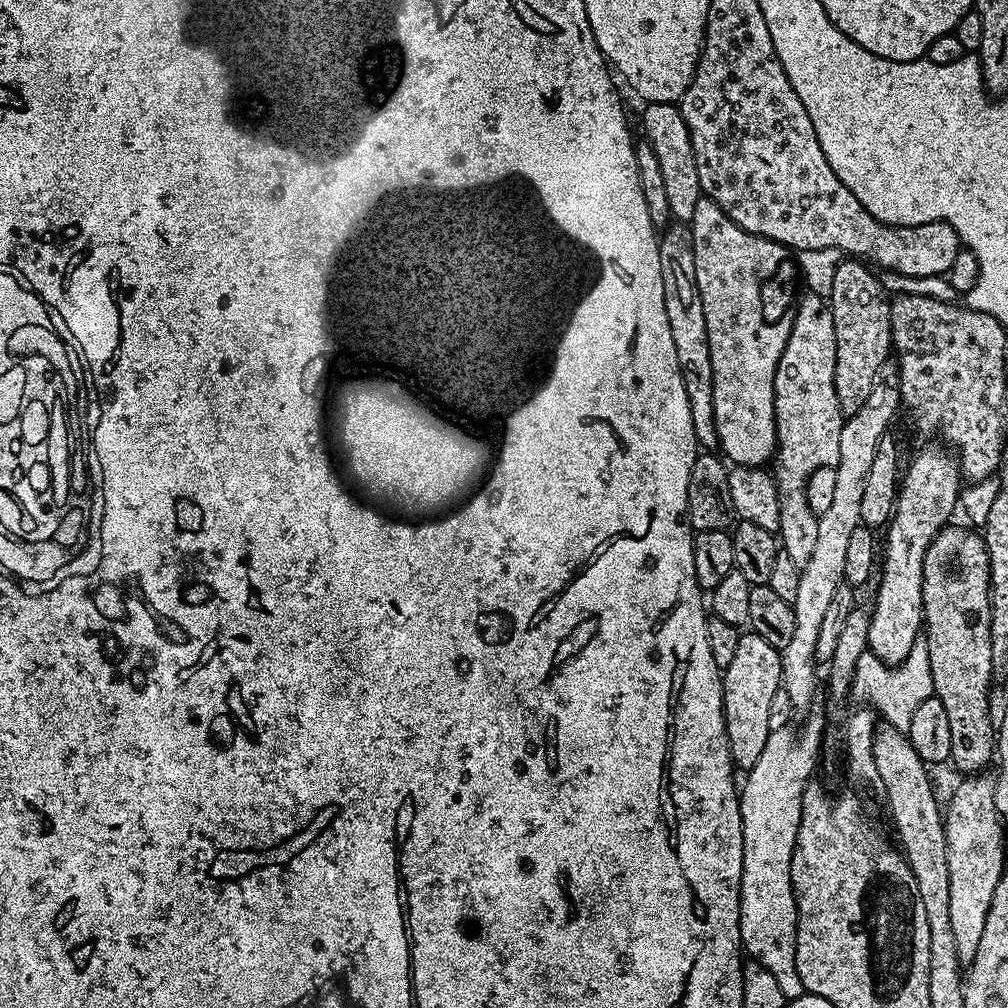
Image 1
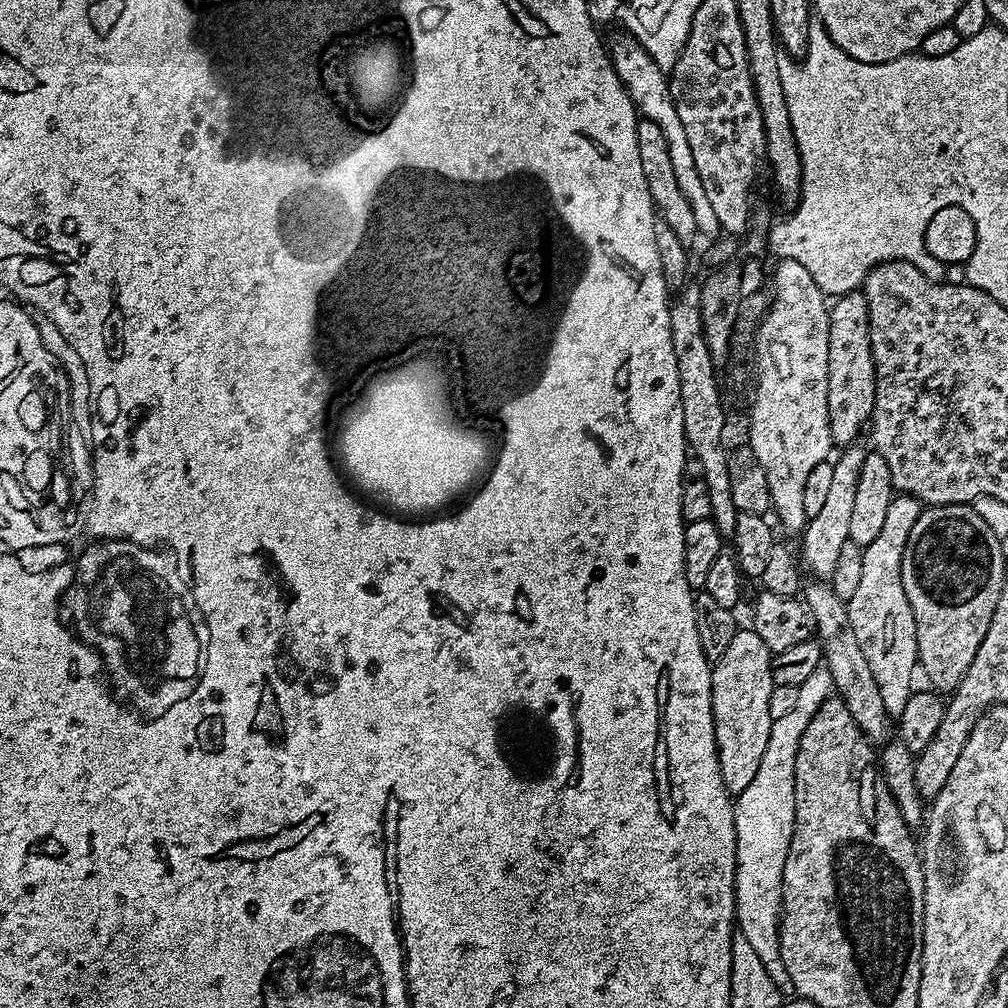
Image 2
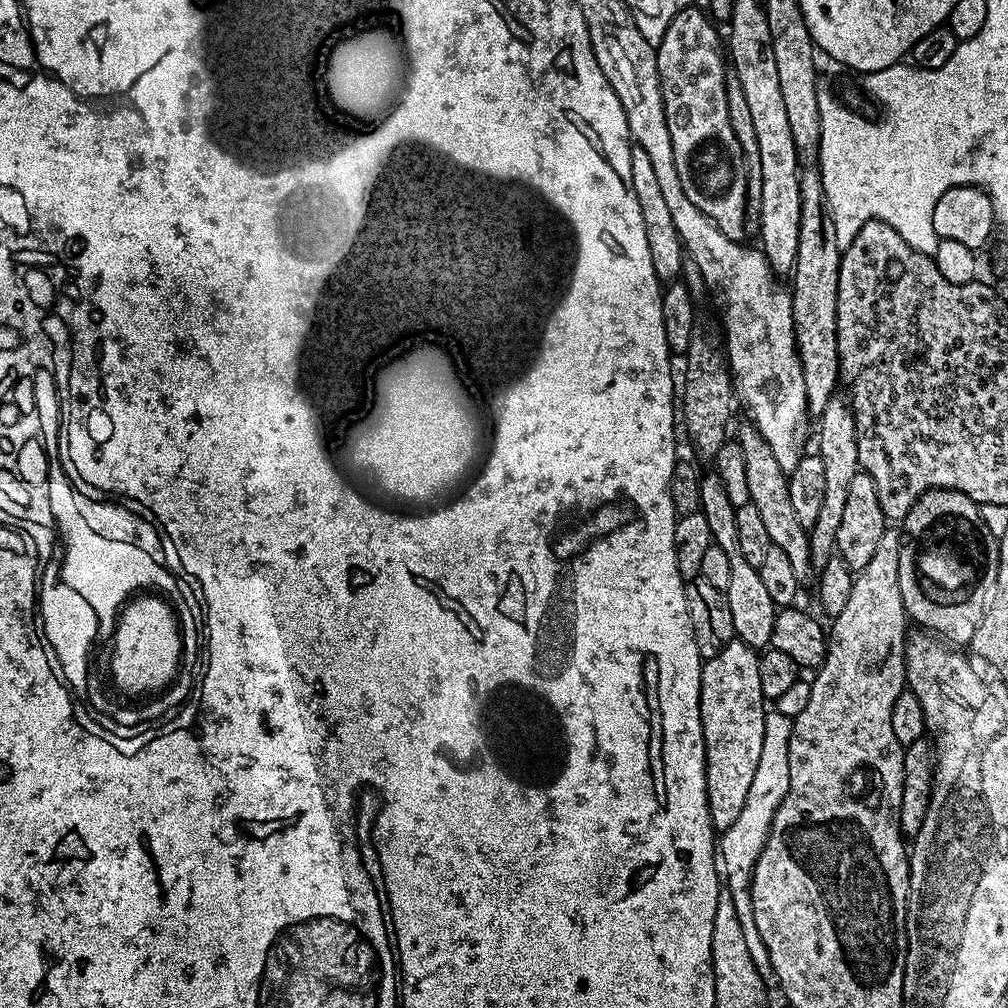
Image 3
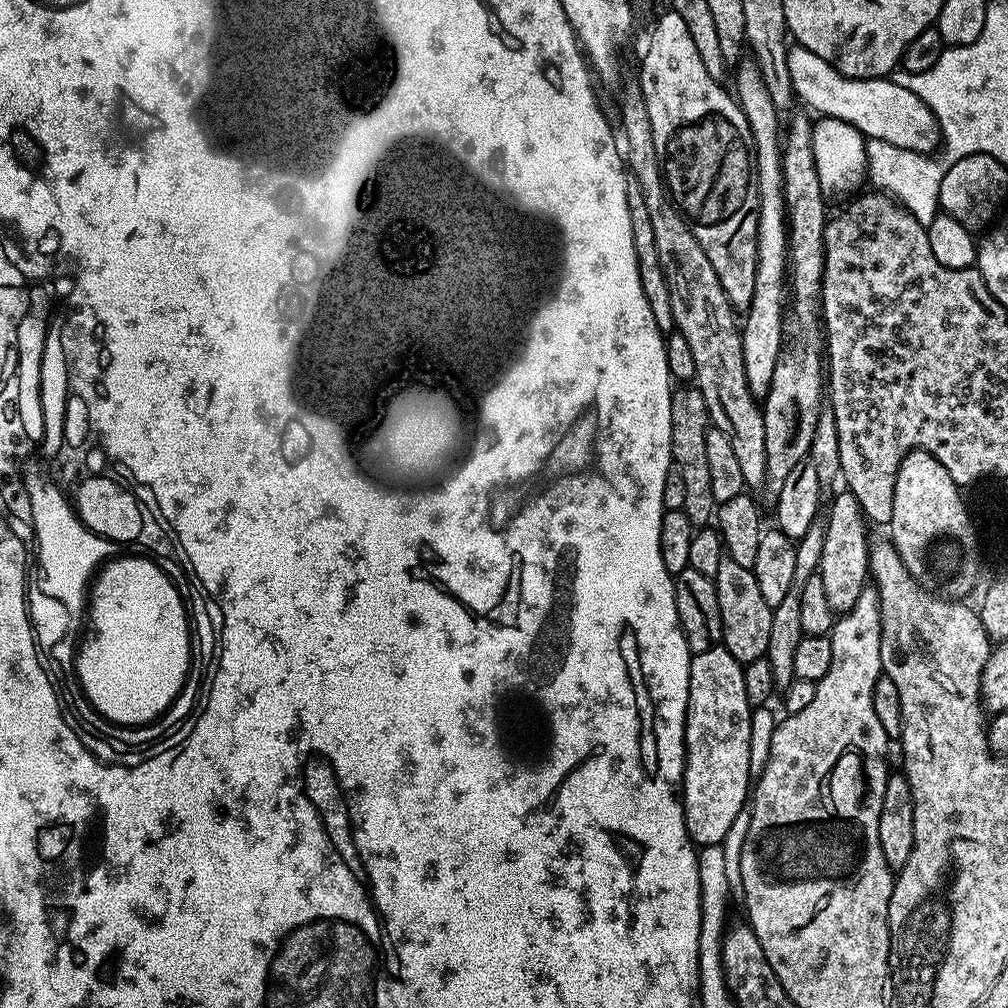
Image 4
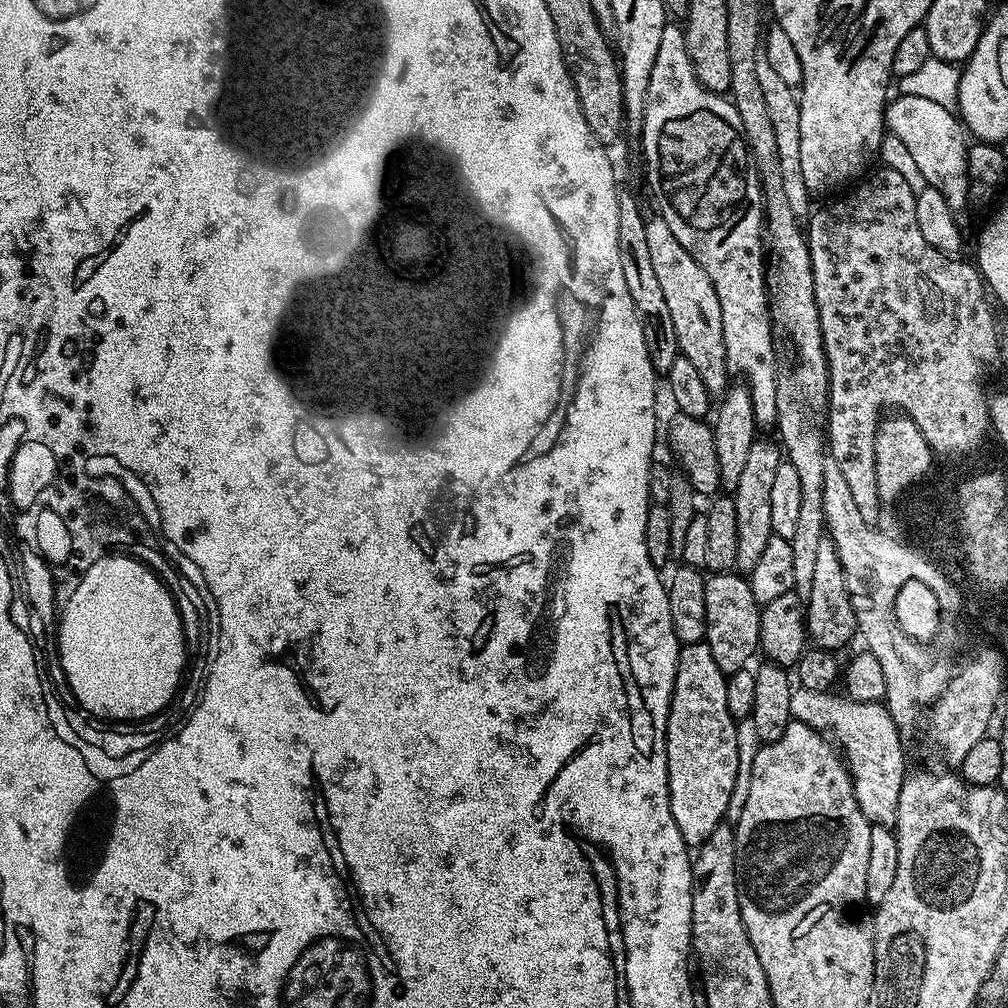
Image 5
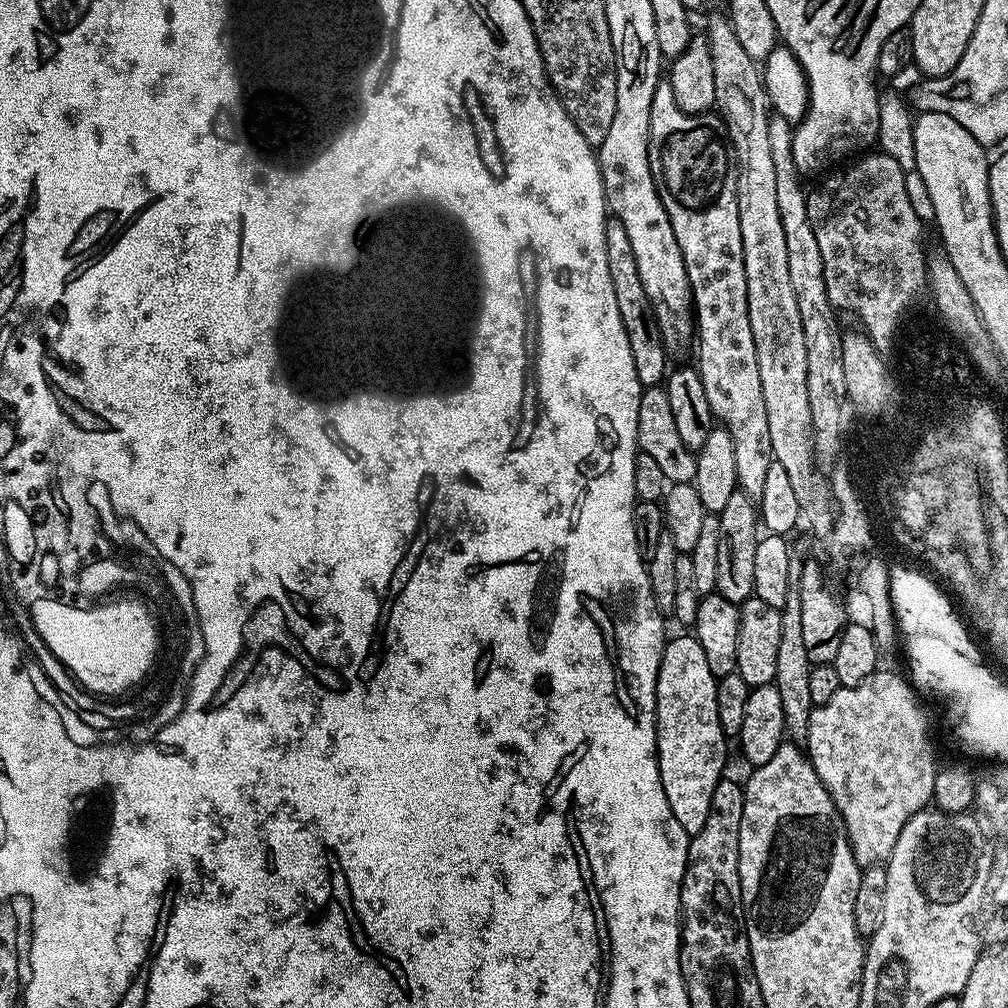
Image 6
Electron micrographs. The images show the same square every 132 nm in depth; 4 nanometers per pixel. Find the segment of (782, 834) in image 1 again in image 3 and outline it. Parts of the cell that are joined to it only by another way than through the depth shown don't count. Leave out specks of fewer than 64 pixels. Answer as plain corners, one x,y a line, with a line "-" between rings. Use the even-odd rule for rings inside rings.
775,710
765,711
764,729
762,730
762,754
758,757
758,770
754,770
754,782
750,782
750,790
746,793
746,802
738,814
734,826
730,826
718,836
718,860
722,865
722,880
730,898
734,898
734,906
738,910
738,919
746,938
746,946
750,949
750,958
754,958
754,966
758,966
758,974
762,974
762,982
770,994
780,992
778,974
774,974
774,962
770,962
770,954
766,950
766,942
762,942
762,933
754,923
754,902
752,901
752,875
754,866
762,854
768,841
770,826
774,822
774,814
786,798
790,790
790,734
793,717

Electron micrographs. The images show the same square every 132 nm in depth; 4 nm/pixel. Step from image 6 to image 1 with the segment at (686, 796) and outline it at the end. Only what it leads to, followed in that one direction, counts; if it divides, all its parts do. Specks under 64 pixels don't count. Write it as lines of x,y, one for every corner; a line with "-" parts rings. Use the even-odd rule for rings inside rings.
748,630
738,638
738,647
734,649
734,658
730,658
730,666
722,669
726,738
730,746
730,758
737,769
752,768
766,746
770,732
770,701
782,686
781,655
781,649
770,646
766,638

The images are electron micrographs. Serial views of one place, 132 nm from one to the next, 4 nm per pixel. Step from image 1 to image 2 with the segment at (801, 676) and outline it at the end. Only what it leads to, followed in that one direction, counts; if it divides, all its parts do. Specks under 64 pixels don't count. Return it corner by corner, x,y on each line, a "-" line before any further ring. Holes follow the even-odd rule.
853,442
847,445
841,452
844,453
842,453
840,457
837,455
832,464
834,475
832,476
832,484
829,487
828,497
825,499
820,513
808,517
808,525
805,526
802,533
802,539
804,539
804,556
802,552
802,564
807,571
809,568
809,570
816,575
813,577
816,578
830,578
834,574
834,570
838,566
838,553
842,551
842,545
849,539
850,513
854,507
855,494
858,491
858,474
860,473
860,467
862,466
862,462
866,455
866,448
863,448
863,446
860,445
860,442

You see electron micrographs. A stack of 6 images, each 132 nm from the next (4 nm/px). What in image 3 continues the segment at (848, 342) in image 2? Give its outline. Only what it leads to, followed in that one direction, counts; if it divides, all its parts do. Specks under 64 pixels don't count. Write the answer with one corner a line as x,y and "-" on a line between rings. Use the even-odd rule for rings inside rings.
835,394
826,402
826,410
818,417
820,429
815,429
814,444
815,451
822,458
824,467
826,491
822,497
822,507
818,513
818,519
814,526
808,529
808,542
810,544
810,558
813,569
820,569
836,550
836,539
838,538
838,526
842,522
842,513
846,507
846,497
849,492
854,474
860,471
858,462
858,436
856,434
856,423
852,413
852,405
843,395

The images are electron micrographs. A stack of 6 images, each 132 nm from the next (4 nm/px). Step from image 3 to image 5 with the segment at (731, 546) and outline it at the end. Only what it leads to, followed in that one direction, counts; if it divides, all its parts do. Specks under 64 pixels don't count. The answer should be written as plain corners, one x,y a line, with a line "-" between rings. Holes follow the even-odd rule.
735,571
714,572
706,579
706,634
704,640
710,646
710,654
714,654
714,662
718,662
718,670
730,677
738,670
749,667
753,662
752,655
757,655
760,647
760,610
754,594
750,590
747,579

